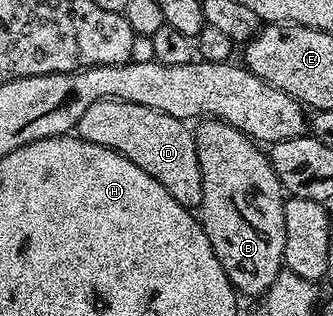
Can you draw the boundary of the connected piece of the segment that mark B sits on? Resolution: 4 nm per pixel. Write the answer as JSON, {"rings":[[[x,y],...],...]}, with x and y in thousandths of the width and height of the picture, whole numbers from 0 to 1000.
{"rings":[[[613,373],[589,399],[598,402],[583,402],[580,434],[610,560],[610,617],[592,655],[592,687],[610,706],[616,747],[628,747],[628,772],[709,921],[721,934],[787,940],[850,854],[859,639],[850,585],[805,491],[751,427],[649,373]]]}

